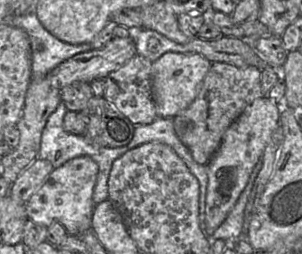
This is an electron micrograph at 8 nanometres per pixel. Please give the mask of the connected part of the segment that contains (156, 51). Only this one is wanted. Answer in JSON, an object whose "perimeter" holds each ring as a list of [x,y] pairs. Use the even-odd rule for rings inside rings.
{"perimeter":[[[128,28],[130,37],[134,40],[137,54],[151,62],[156,61],[166,52],[187,53],[183,44],[174,42],[154,30],[143,28]]]}

